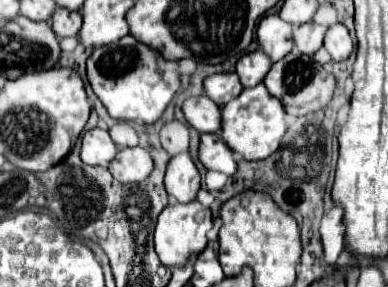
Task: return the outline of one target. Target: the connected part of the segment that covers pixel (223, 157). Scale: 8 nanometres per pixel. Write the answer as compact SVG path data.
M218 133L200 137L200 163L206 169L220 171L226 175L234 175L238 171L238 163L234 159L232 149L222 141Z

